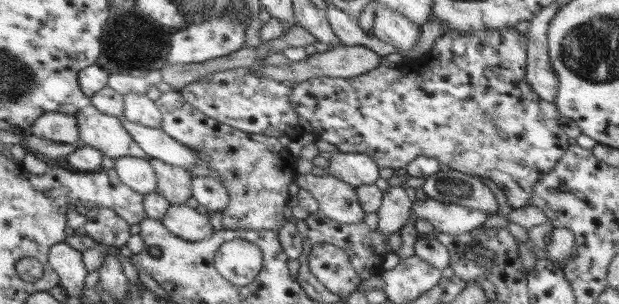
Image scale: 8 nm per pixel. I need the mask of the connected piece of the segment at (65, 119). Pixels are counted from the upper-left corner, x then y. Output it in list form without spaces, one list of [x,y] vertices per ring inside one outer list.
[[[51,111],[42,115],[30,133],[63,144],[82,141],[79,120],[70,113],[60,111]]]

